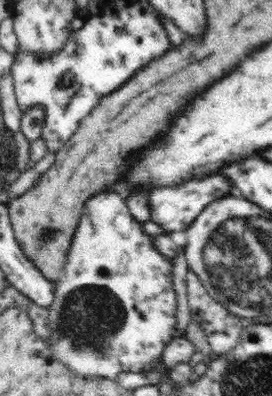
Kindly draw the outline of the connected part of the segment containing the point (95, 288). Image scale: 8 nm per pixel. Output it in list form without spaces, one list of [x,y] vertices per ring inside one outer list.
[[[103,189],[95,192],[85,203],[79,224],[77,225],[72,245],[63,266],[64,273],[60,279],[54,283],[55,301],[51,307],[47,307],[49,312],[49,328],[51,328],[51,337],[45,338],[54,354],[54,357],[65,367],[69,368],[75,376],[83,378],[111,378],[117,380],[117,374],[121,371],[133,371],[139,373],[147,368],[153,367],[159,359],[162,359],[164,348],[174,337],[175,312],[177,311],[177,297],[174,291],[172,263],[163,258],[155,244],[155,239],[142,230],[141,223],[137,222],[131,216],[130,210],[126,203],[125,195],[116,189]]]

